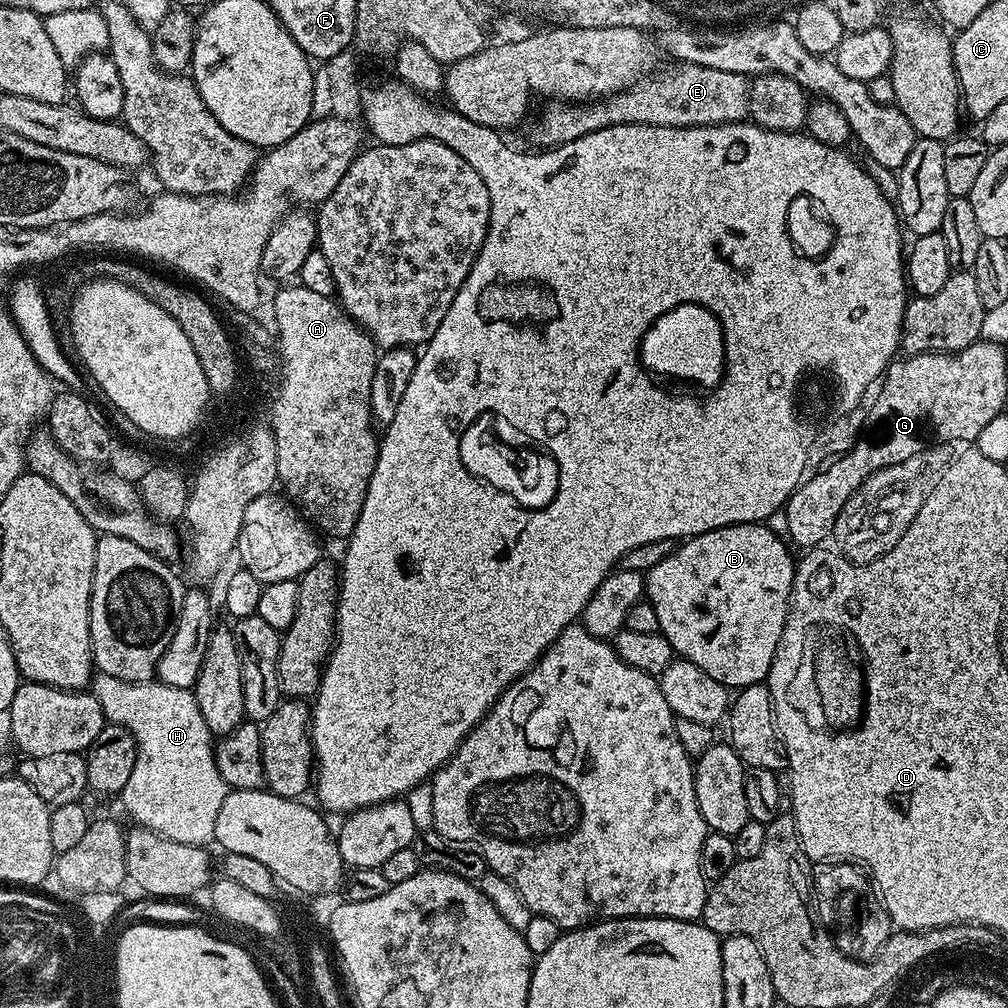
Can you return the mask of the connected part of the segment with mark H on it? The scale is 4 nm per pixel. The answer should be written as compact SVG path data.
M93 675L90 691L98 698L104 711L104 719L109 724L117 724L136 739L136 761L134 771L126 781L122 793L124 808L133 816L135 823L142 828L157 832L166 840L183 844L207 845L214 837L214 822L218 822L218 810L230 791L228 784L216 765L216 750L212 731L202 719L198 710L196 693L190 688L166 686L159 682L122 682L122 678Z

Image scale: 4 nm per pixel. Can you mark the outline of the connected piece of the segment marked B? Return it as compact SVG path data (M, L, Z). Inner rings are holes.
M764 522L759 524L731 524L725 528L711 528L709 532L689 536L683 542L677 543L673 547L672 553L666 558L662 558L662 562L658 562L644 576L647 603L654 606L654 610L658 614L659 633L669 640L673 653L679 659L689 660L694 666L700 667L710 678L716 679L718 683L729 690L739 690L751 684L767 681L768 671L774 662L774 654L778 650L778 642L782 638L782 630L786 626L788 604L792 600L792 583L796 577L797 561L794 556L792 560L791 550L793 551L786 543L785 537L770 530Z

